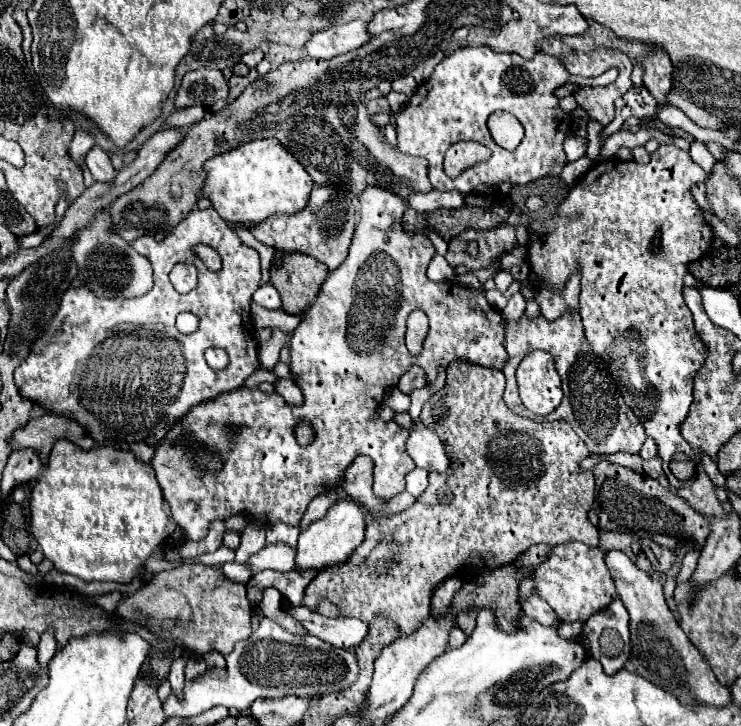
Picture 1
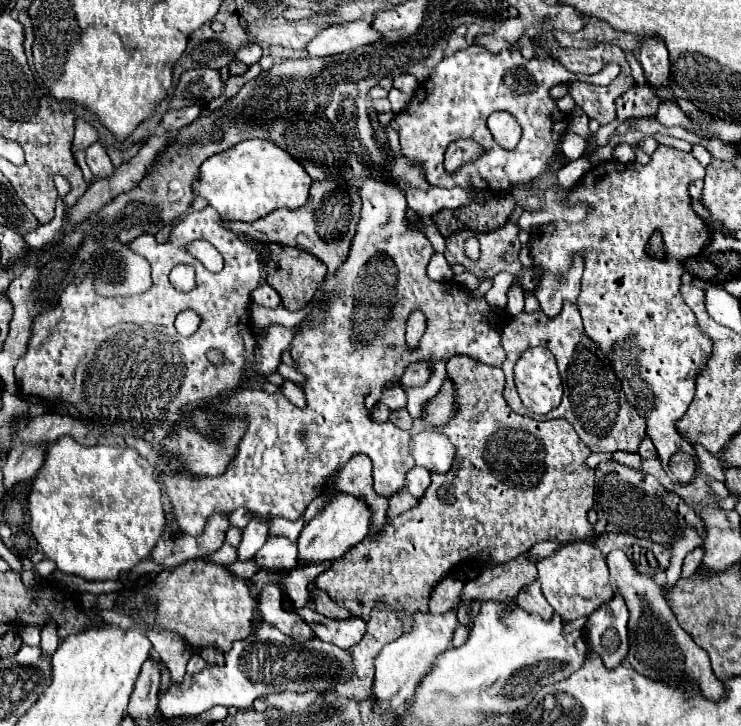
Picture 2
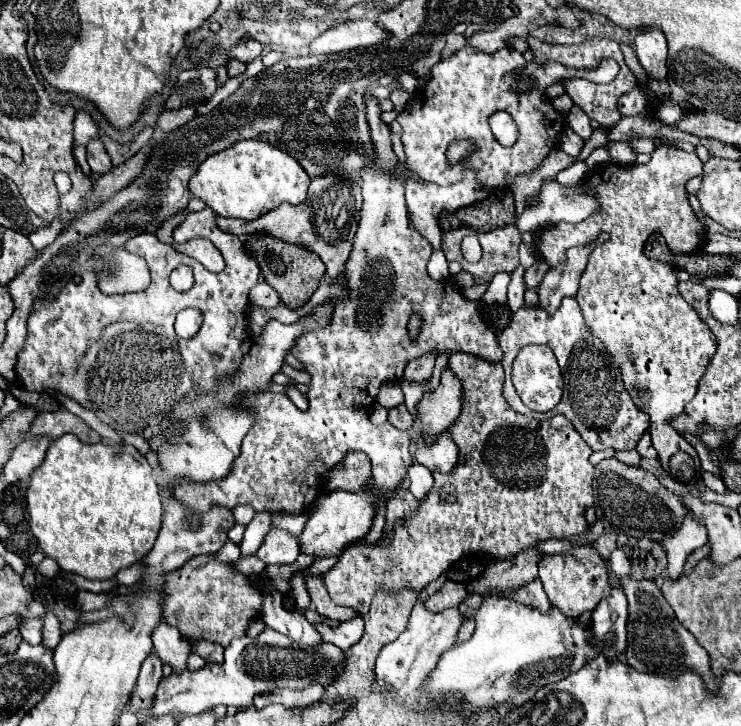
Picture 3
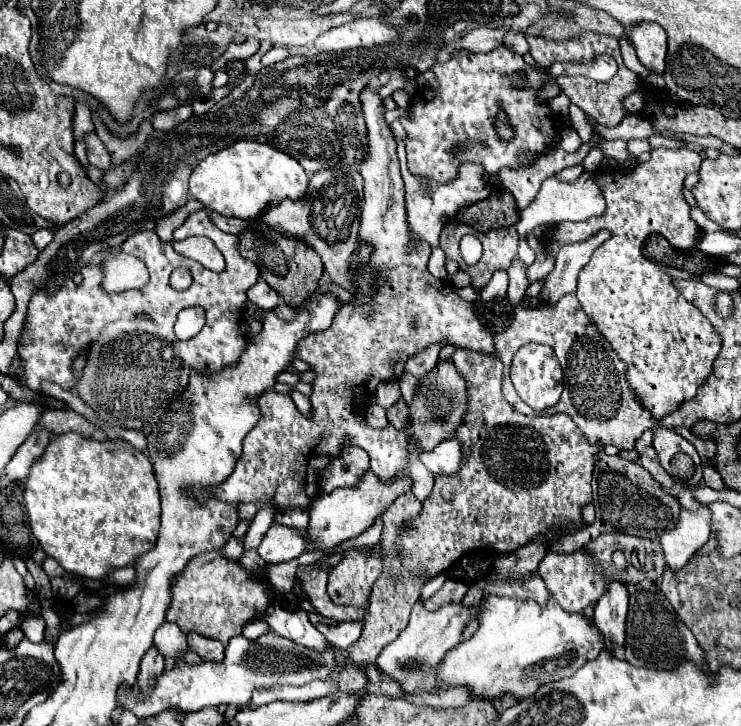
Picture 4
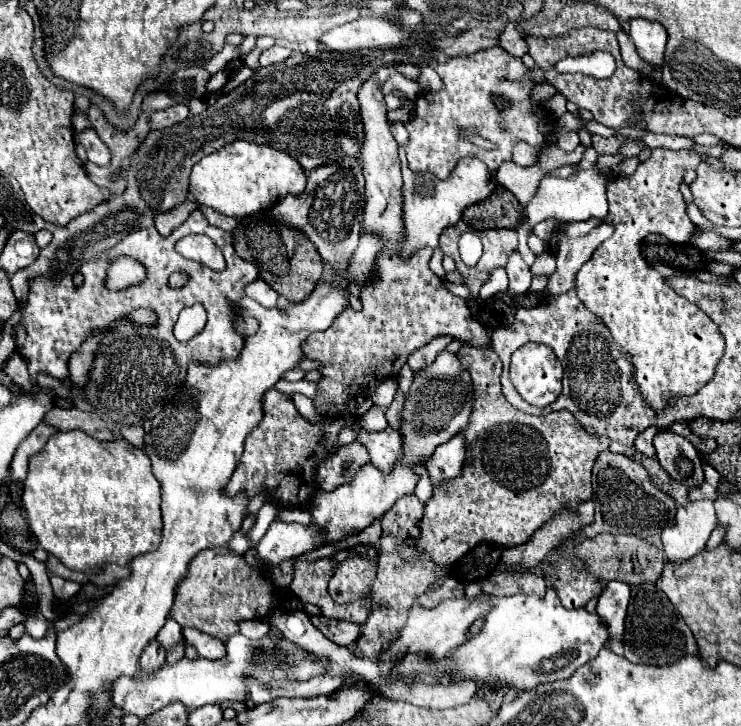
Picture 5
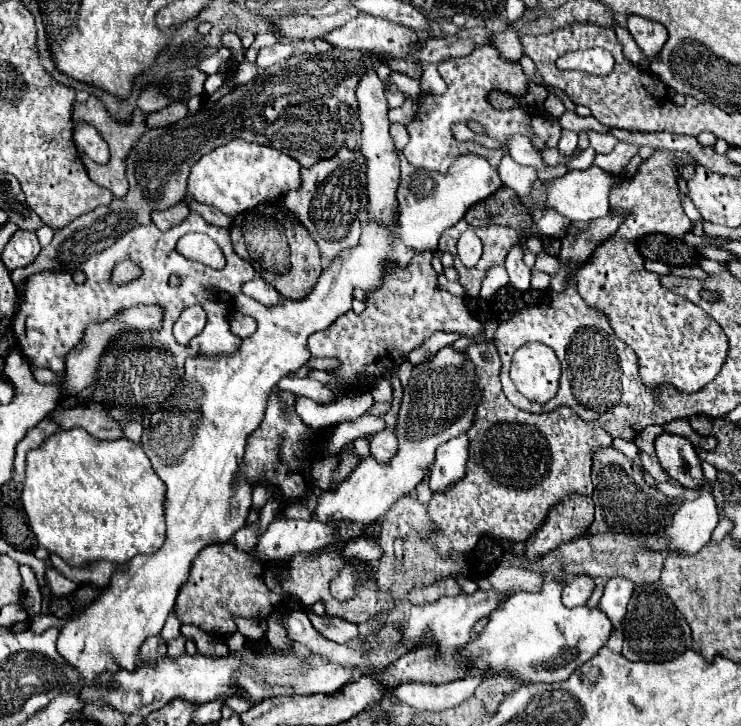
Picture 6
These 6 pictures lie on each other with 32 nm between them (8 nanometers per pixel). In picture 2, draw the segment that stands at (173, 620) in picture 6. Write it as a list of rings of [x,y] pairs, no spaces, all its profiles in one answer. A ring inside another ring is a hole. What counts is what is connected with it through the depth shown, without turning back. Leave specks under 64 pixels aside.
[[[152,630],[152,632],[148,632],[148,638],[154,646],[154,654],[160,660],[164,660],[164,664],[170,668],[172,680],[180,682],[186,672],[188,658],[192,656],[192,646],[186,644],[172,630]]]

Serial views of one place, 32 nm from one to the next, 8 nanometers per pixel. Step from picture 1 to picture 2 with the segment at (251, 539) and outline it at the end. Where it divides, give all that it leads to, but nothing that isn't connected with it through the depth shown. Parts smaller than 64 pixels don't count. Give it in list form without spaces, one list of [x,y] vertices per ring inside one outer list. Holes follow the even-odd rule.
[[[254,516],[250,520],[250,524],[244,528],[244,534],[242,534],[242,542],[238,546],[238,560],[248,560],[252,558],[266,542],[266,536],[268,536],[268,518],[262,518],[262,516]]]

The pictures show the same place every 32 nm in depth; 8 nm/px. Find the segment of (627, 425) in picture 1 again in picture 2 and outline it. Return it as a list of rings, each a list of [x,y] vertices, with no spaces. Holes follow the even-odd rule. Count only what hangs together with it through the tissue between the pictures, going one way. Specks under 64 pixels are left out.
[[[566,302],[562,312],[554,318],[548,318],[544,316],[542,310],[538,312],[520,312],[518,316],[514,316],[510,320],[510,324],[504,328],[502,332],[502,348],[506,352],[506,360],[502,364],[502,370],[506,374],[506,388],[504,388],[504,398],[508,402],[508,406],[518,412],[518,414],[524,414],[524,416],[534,416],[532,412],[528,412],[528,408],[522,404],[520,396],[516,394],[516,386],[514,386],[514,364],[516,360],[520,358],[520,354],[530,348],[530,346],[546,346],[552,350],[552,354],[556,356],[556,362],[558,362],[558,370],[560,370],[560,376],[564,380],[564,398],[560,402],[558,408],[554,408],[552,412],[544,414],[542,420],[552,420],[552,418],[566,418],[574,430],[578,432],[578,436],[582,440],[586,440],[586,444],[592,448],[592,452],[616,452],[616,450],[626,450],[626,452],[636,452],[642,438],[646,436],[646,420],[634,410],[634,406],[626,400],[624,396],[624,390],[622,390],[622,384],[620,384],[620,378],[616,376],[614,368],[612,368],[612,362],[606,358],[606,354],[600,352],[598,344],[588,338],[588,334],[584,332],[584,326],[582,326],[582,318],[580,318],[580,312],[578,312],[578,306],[574,302]]]

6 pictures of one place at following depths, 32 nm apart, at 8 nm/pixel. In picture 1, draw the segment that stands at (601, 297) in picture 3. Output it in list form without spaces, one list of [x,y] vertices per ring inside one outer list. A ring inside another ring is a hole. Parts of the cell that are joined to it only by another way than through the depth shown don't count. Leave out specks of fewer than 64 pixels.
[[[658,146],[648,164],[638,162],[620,162],[620,160],[600,160],[596,162],[570,190],[568,198],[560,206],[560,216],[548,222],[532,222],[528,226],[530,244],[528,260],[532,270],[534,284],[540,286],[542,280],[550,282],[552,290],[562,290],[570,274],[582,270],[582,292],[580,292],[580,314],[584,322],[584,332],[588,342],[594,348],[610,370],[614,370],[614,380],[620,384],[626,404],[642,420],[646,434],[656,440],[658,456],[662,458],[662,468],[670,484],[675,488],[686,486],[677,480],[670,470],[668,462],[676,452],[684,452],[695,463],[699,462],[692,446],[682,438],[680,424],[688,414],[692,404],[694,376],[706,360],[706,344],[694,330],[692,312],[688,310],[682,298],[684,274],[688,264],[702,258],[712,240],[714,232],[710,224],[698,210],[690,188],[696,182],[704,182],[706,172],[690,158],[688,152],[676,146]],[[582,212],[580,218],[568,220],[568,214]],[[660,232],[662,250],[652,252],[650,242]]]

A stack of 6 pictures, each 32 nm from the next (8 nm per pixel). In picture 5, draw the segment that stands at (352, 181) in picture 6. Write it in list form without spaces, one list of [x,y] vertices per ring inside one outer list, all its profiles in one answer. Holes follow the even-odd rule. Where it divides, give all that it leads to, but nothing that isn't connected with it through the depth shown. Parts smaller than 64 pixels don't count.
[[[342,156],[336,164],[324,164],[324,168],[314,168],[312,172],[306,172],[306,188],[300,196],[286,196],[272,208],[272,218],[280,220],[280,224],[286,224],[290,228],[300,228],[318,248],[324,264],[328,262],[331,270],[344,270],[348,256],[356,250],[360,228],[364,220],[364,176],[362,176],[362,164],[358,156]]]

